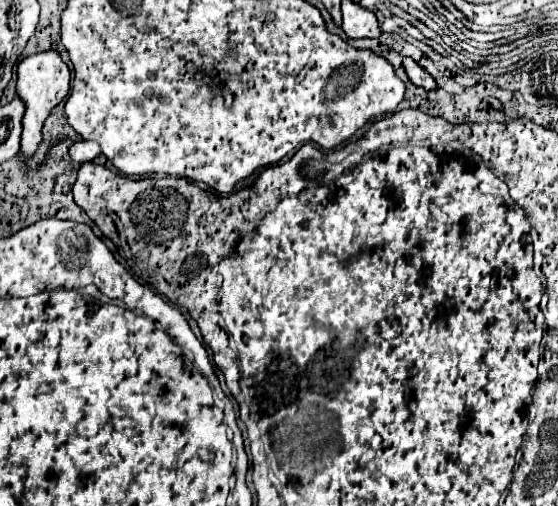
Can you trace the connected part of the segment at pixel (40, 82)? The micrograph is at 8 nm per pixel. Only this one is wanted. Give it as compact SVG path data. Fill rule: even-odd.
M48 50L48 52L40 52L40 54L32 54L28 58L24 58L22 62L18 62L18 86L16 86L16 94L18 98L24 102L26 112L22 118L22 142L20 142L20 164L26 164L38 150L40 142L42 142L42 126L44 120L50 116L50 112L54 110L54 106L58 106L70 92L70 70L68 66L62 62L60 54L56 50Z

